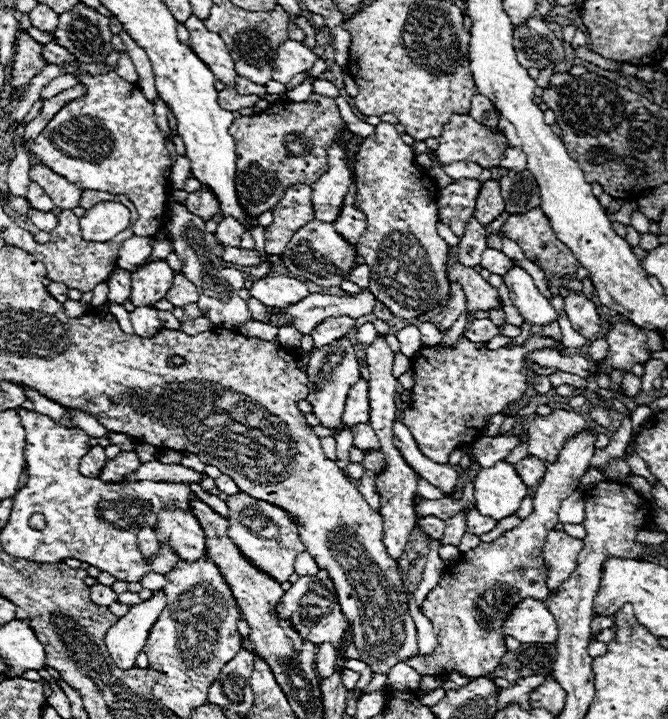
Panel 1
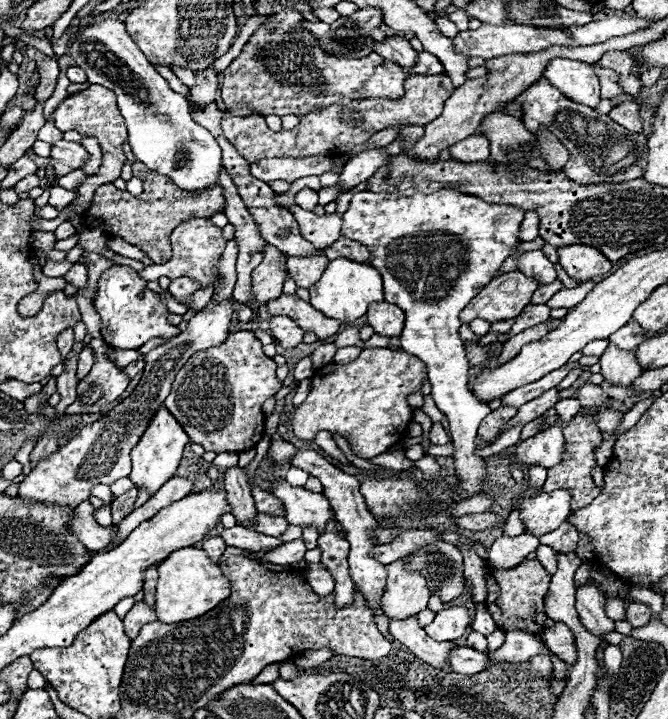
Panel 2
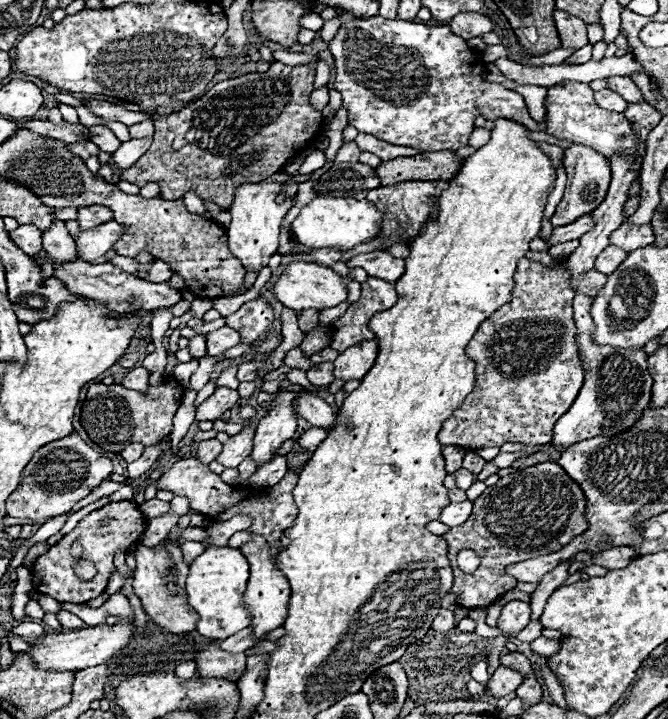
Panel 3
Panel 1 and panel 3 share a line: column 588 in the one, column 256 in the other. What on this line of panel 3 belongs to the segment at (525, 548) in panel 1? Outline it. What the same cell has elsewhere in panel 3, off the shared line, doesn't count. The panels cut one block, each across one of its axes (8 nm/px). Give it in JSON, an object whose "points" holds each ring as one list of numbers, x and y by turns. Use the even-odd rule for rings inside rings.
{"points":[[278,390,272,406,268,410,268,416,264,416,258,422,256,436,254,436,254,450,252,458,258,466,270,462,274,458,274,452,290,438,294,438,296,432,296,410,294,410,296,394,288,390]]}

